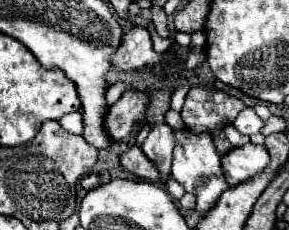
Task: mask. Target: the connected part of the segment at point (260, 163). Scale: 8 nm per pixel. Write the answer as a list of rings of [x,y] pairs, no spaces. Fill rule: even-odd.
[[[254,143],[234,147],[222,157],[224,177],[226,177],[230,187],[234,187],[234,185],[254,177],[256,173],[264,171],[264,167],[268,163],[270,163],[270,155],[268,155],[266,147],[254,145]]]

